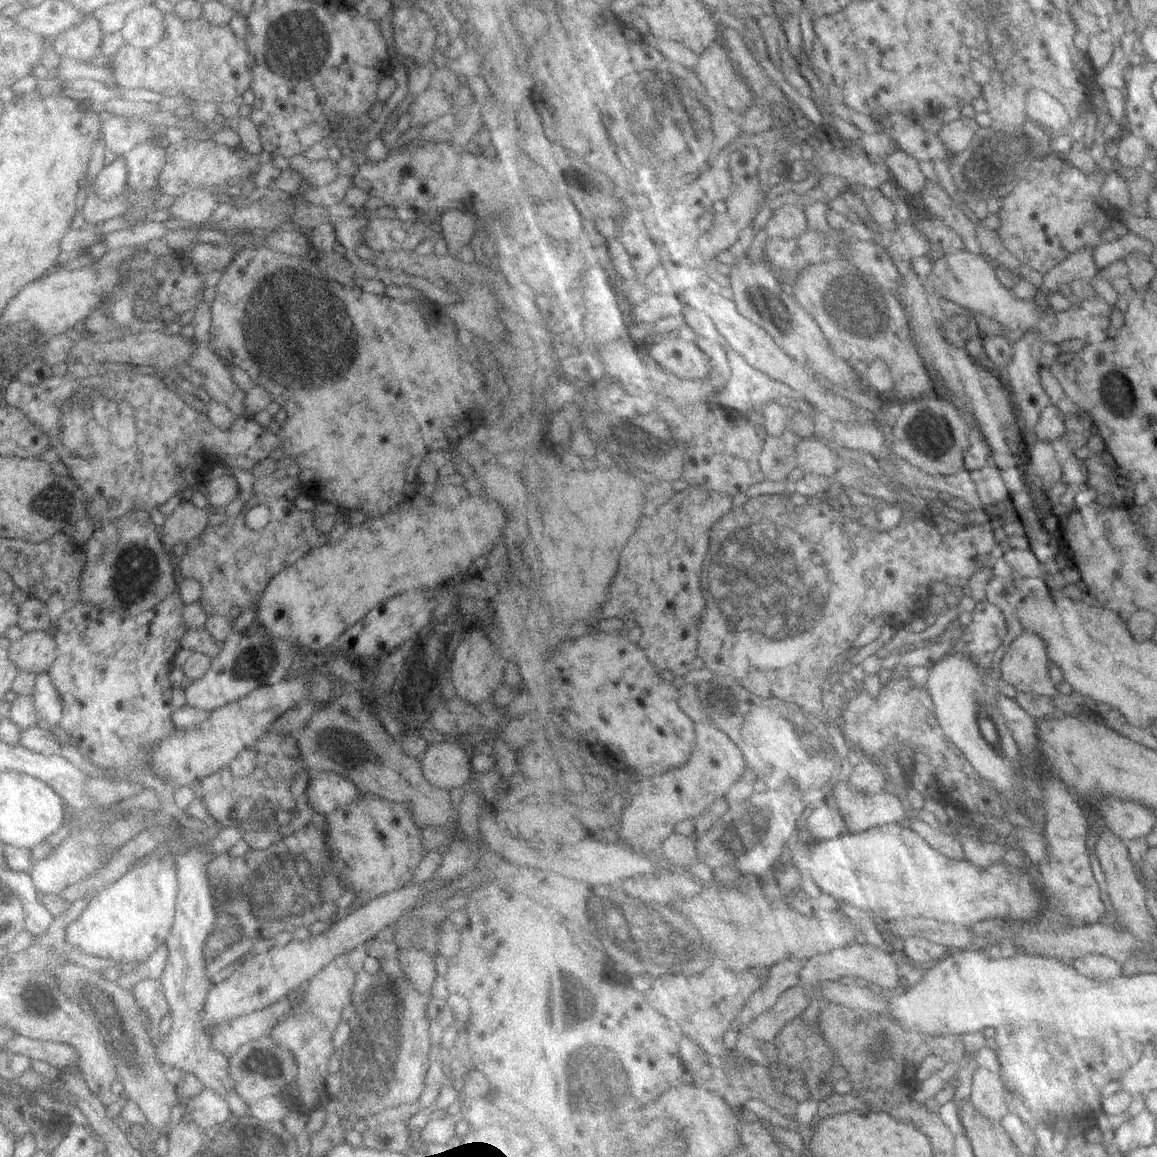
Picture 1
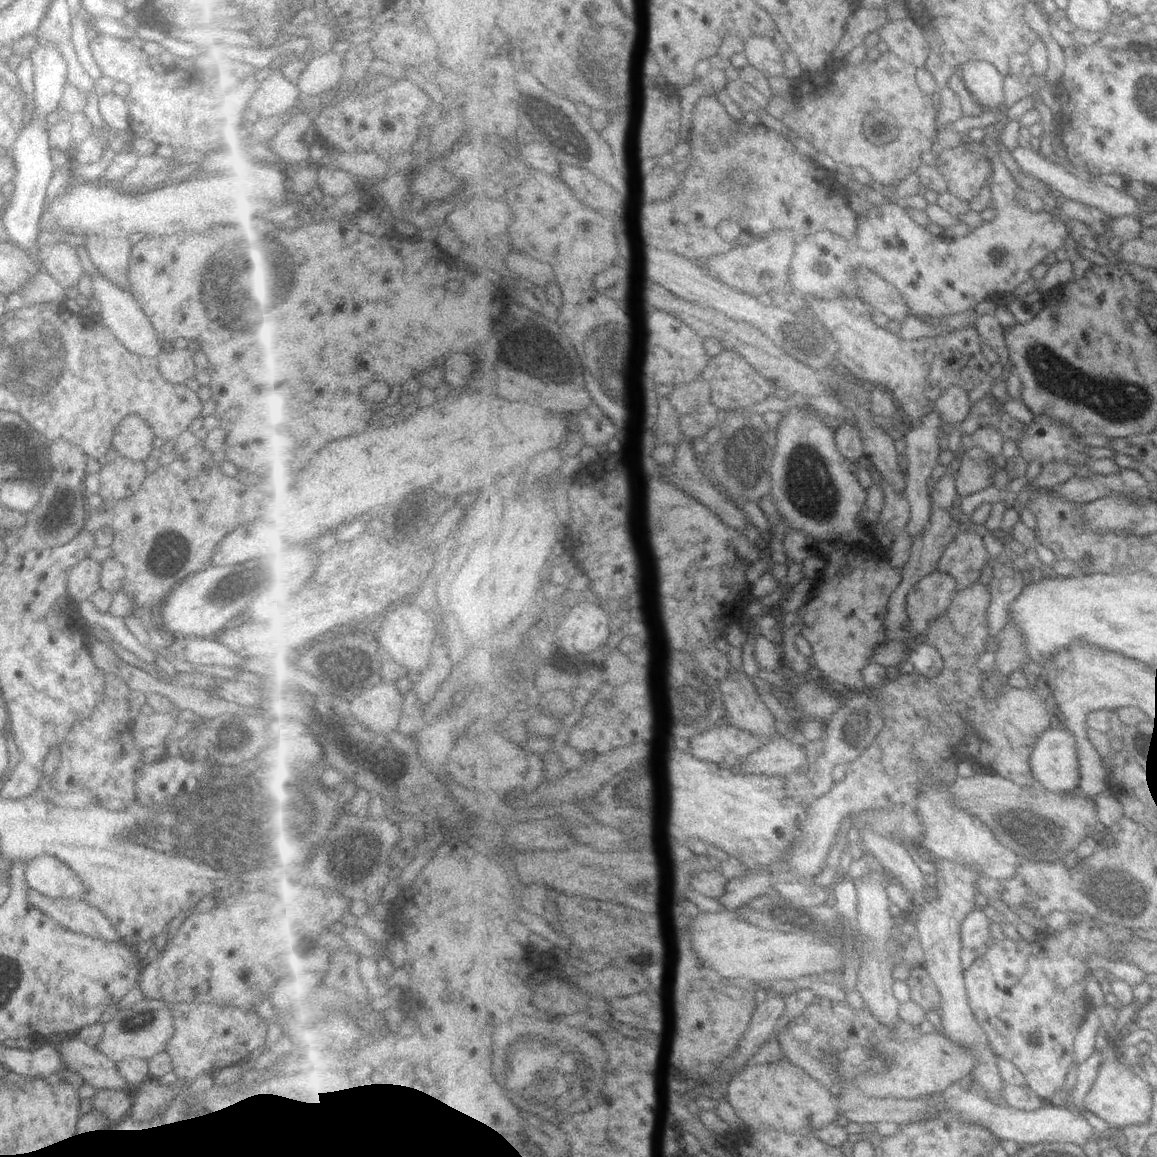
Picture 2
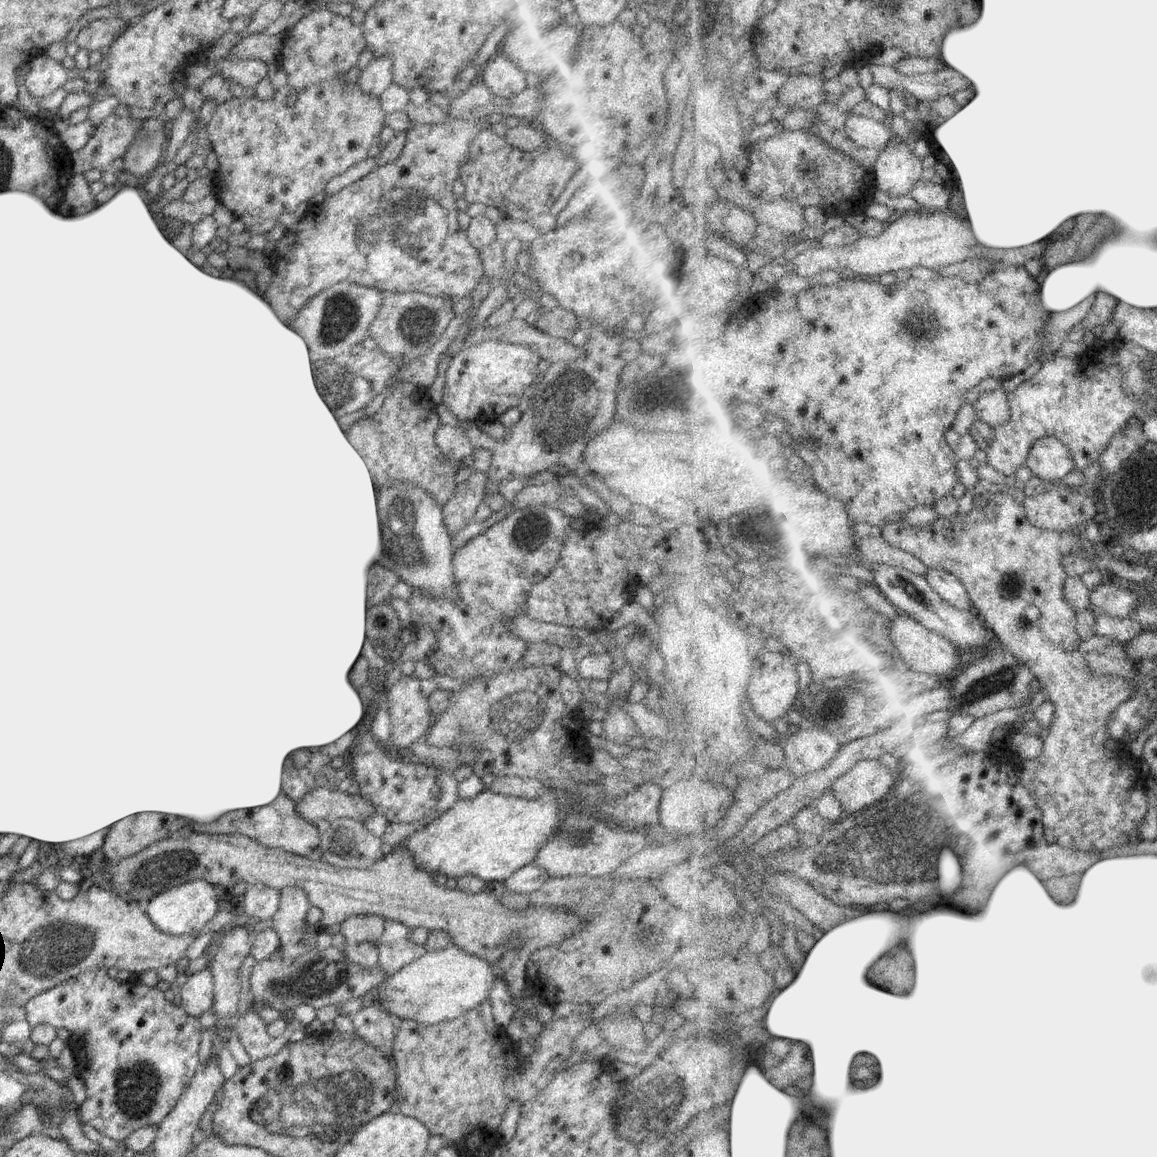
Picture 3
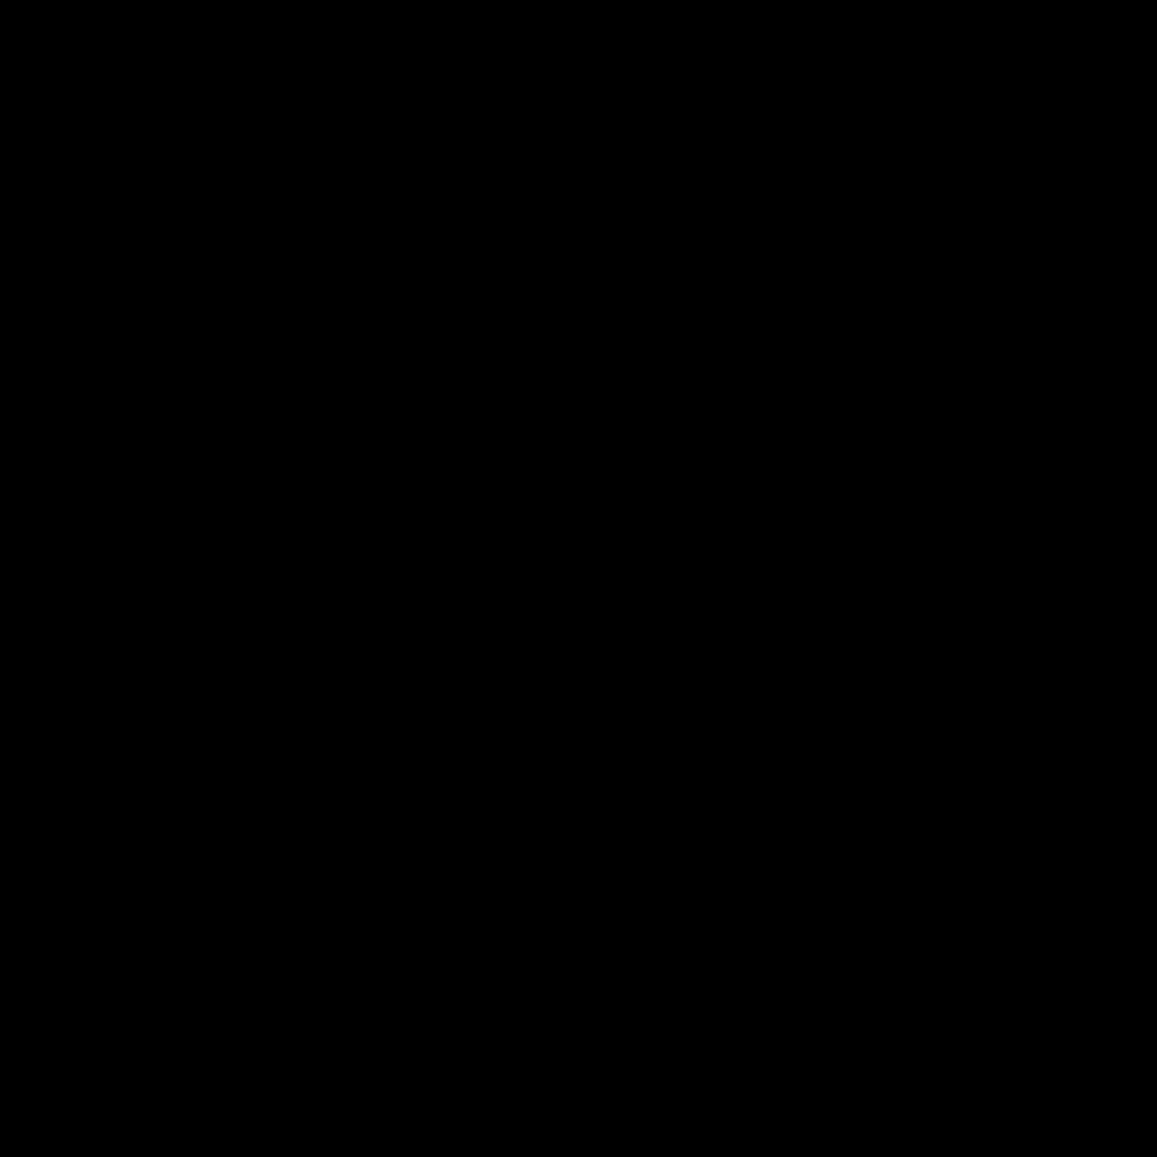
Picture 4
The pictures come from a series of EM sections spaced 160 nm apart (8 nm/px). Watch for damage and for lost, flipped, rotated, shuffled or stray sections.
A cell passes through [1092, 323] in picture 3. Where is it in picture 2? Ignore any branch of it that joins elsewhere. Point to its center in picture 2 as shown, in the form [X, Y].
[61, 261]

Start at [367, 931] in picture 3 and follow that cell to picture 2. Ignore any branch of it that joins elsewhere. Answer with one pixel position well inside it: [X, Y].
[935, 724]

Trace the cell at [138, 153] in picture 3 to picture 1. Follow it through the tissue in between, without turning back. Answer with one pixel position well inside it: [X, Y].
[1045, 108]

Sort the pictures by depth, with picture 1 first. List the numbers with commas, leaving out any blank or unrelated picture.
1, 2, 3

